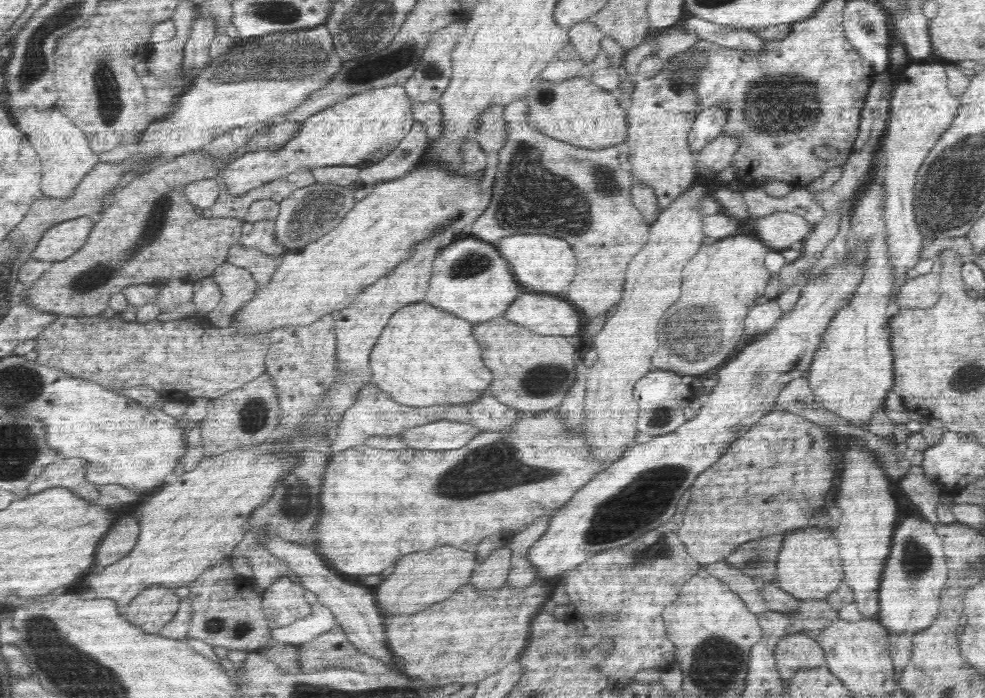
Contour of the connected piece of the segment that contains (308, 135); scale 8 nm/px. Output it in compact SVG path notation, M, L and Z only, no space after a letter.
M402 84L352 95L324 112L309 116L284 146L276 150L246 151L232 160L222 174L222 184L233 196L242 196L284 174L296 173L296 170L332 165L361 167L380 162L398 146L415 123L411 102Z

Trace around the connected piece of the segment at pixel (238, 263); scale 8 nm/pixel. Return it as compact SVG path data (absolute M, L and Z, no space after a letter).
M240 242L233 244L227 253L226 261L236 267L249 270L260 287L270 282L272 274L279 266L279 260L263 254L256 248L246 247Z

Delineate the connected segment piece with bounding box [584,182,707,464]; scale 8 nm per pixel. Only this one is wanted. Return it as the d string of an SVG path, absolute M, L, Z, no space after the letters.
M694 182L692 186L688 187L686 192L678 195L678 198L666 209L661 210L656 222L650 226L650 240L648 244L640 250L640 254L630 262L628 272L626 272L626 286L624 286L624 294L620 304L616 306L614 316L606 322L606 326L602 328L602 332L596 336L593 344L598 348L598 360L588 372L588 384L586 384L586 438L592 446L590 455L594 459L598 459L600 463L610 463L621 458L627 449L628 442L634 440L634 436L640 436L638 428L636 428L636 420L638 418L639 408L636 406L637 402L633 397L634 384L646 376L650 372L651 358L656 353L658 348L658 324L664 316L664 312L678 300L680 296L680 280L682 280L682 270L684 266L696 256L698 248L702 246L704 240L703 234L703 219L705 214L699 208L699 203L707 198L707 188L700 182Z

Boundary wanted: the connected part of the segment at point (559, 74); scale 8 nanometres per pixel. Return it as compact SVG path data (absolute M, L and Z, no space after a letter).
M566 44L557 55L548 62L546 70L540 74L538 80L548 80L548 82L562 82L563 80L574 78L575 76L592 76L592 73L599 68L612 67L604 50L600 49L592 64L584 64L578 56L575 48Z

